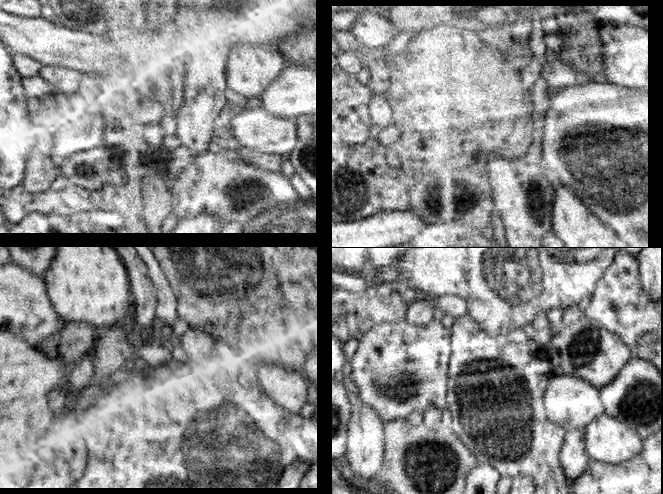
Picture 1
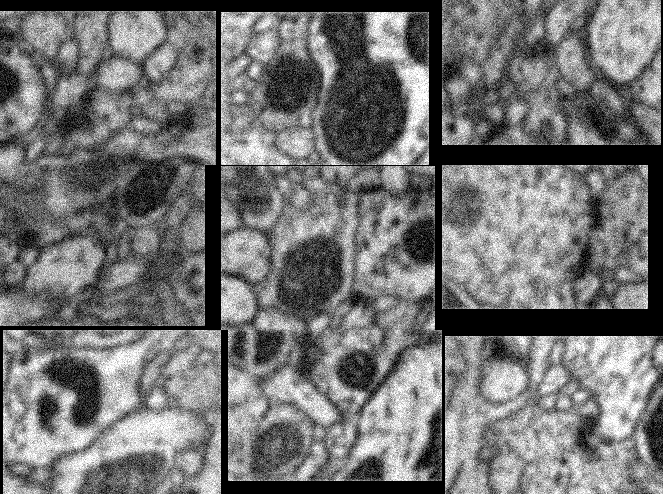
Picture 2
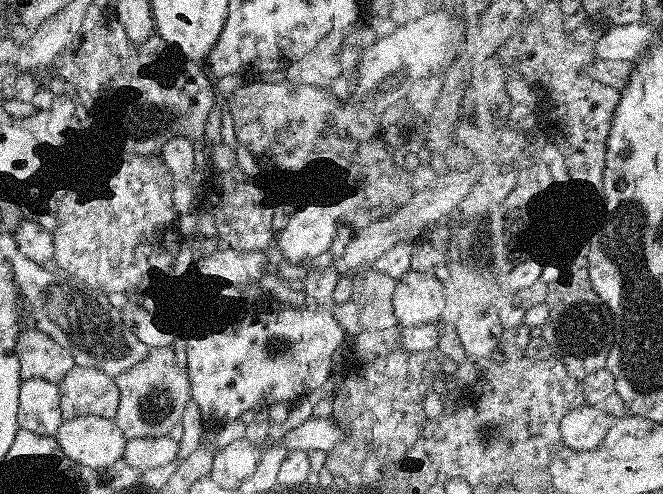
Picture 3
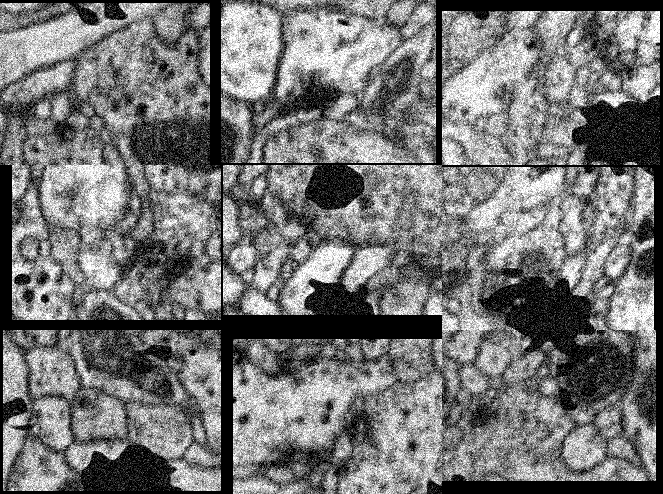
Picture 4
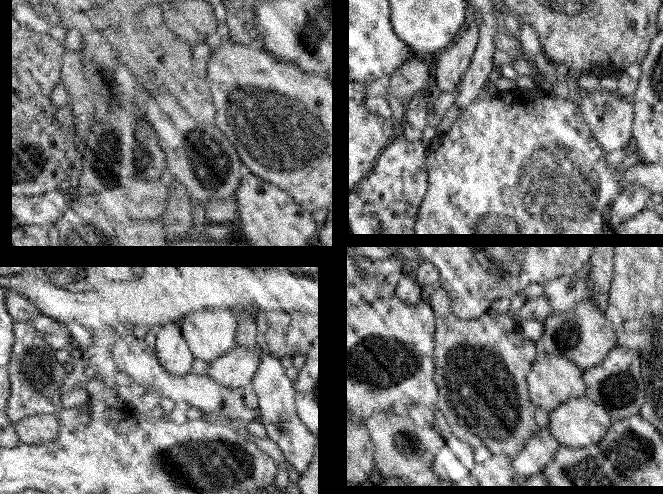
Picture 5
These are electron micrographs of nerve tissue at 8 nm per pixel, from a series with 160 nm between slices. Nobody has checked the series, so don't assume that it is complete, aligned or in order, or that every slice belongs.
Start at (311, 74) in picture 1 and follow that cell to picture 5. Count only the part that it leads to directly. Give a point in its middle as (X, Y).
(238, 369)

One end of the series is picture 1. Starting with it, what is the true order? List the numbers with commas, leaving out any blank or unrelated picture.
1, 5, 2, 3, 4

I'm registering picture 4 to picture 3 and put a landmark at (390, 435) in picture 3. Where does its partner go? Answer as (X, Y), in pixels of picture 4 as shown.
(403, 470)

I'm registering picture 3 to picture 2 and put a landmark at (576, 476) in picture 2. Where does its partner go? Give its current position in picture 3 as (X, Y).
(585, 60)

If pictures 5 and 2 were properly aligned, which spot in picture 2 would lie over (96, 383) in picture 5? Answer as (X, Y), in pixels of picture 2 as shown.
(225, 91)

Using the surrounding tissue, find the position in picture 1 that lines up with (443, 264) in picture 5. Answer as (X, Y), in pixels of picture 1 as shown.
(459, 287)

